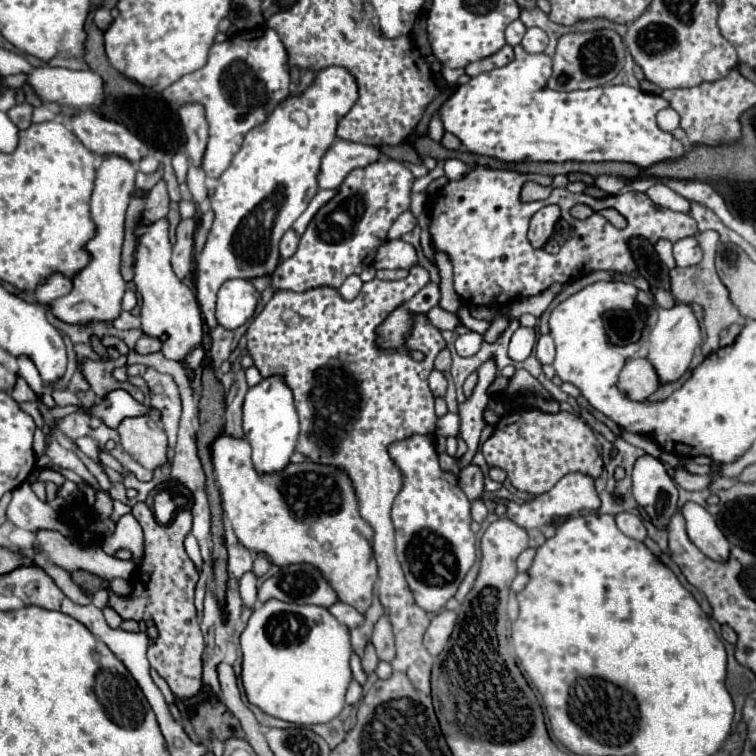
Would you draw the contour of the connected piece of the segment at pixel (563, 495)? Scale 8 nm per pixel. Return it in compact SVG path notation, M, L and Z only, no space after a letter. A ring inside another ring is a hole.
M578 472L576 474L566 474L552 490L536 496L532 502L516 504L516 502L510 502L510 500L500 500L500 498L494 498L494 502L496 504L506 504L506 516L522 528L542 528L546 524L552 524L554 518L566 518L566 516L570 516L574 512L580 512L580 510L598 510L600 508L600 498L594 490L594 480L590 476L584 476L584 474L578 474Z

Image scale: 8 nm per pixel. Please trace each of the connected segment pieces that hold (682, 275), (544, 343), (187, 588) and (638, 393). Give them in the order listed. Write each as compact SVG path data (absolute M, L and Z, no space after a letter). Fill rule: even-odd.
M708 230L708 232L700 232L698 234L698 244L700 248L704 250L704 258L698 266L692 266L692 268L674 268L670 270L670 280L672 280L672 294L678 302L688 302L688 304L700 304L702 310L704 310L704 330L706 330L706 340L704 340L704 346L702 346L702 354L708 356L712 354L714 350L718 350L718 340L720 340L720 330L728 328L730 324L738 322L740 320L740 314L736 310L736 306L730 302L728 298L728 290L726 286L720 282L716 270L714 270L714 254L716 254L716 248L718 248L718 234Z
M542 334L538 338L538 360L542 364L552 364L554 362L554 342L550 334Z
M138 502L132 508L132 516L140 522L144 530L144 554L140 566L132 576L132 594L118 596L110 590L108 606L116 610L122 616L122 620L154 622L158 638L148 648L150 666L168 682L175 697L190 698L196 695L202 686L204 652L204 640L194 606L198 570L184 550L184 538L190 532L192 516L188 510L180 510L170 524L162 526L144 502Z
M632 358L630 362L626 362L618 378L618 390L634 402L646 400L658 390L658 386L658 376L646 358Z

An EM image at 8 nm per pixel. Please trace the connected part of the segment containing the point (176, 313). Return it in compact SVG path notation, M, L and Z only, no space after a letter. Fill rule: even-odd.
M162 218L154 224L138 222L134 228L136 236L136 260L134 260L134 284L142 294L142 332L146 336L160 336L166 332L170 338L162 344L164 358L182 360L190 348L202 342L202 314L196 294L180 282L170 268L172 244L168 238L168 220Z

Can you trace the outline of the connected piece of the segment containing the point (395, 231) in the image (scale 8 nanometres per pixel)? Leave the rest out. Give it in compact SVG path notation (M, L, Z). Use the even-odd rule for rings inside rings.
M406 210L406 212L392 224L392 228L390 228L390 232L388 232L388 238L400 238L402 234L412 232L414 226L416 226L416 218L412 216L410 210Z

